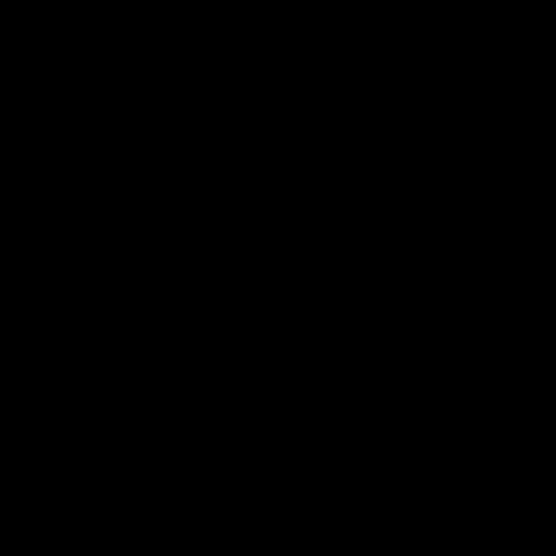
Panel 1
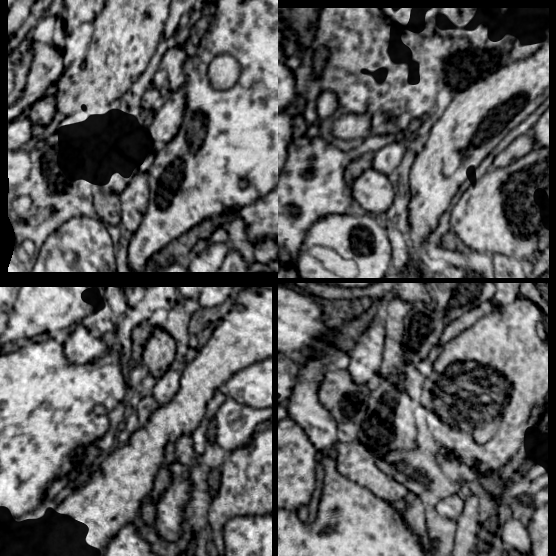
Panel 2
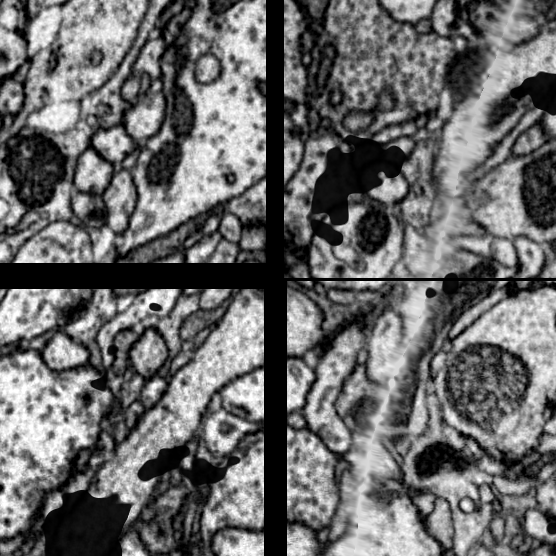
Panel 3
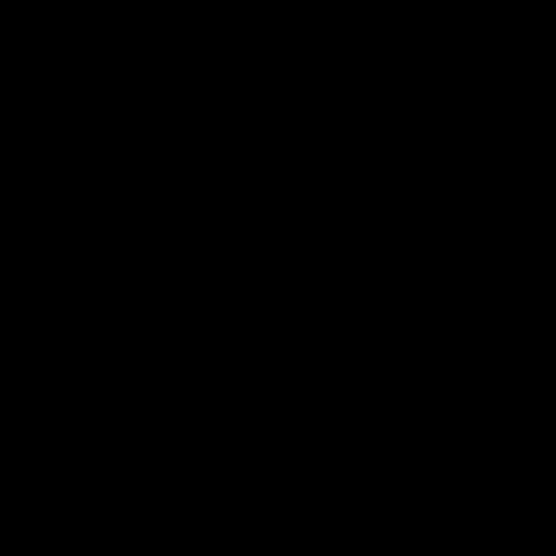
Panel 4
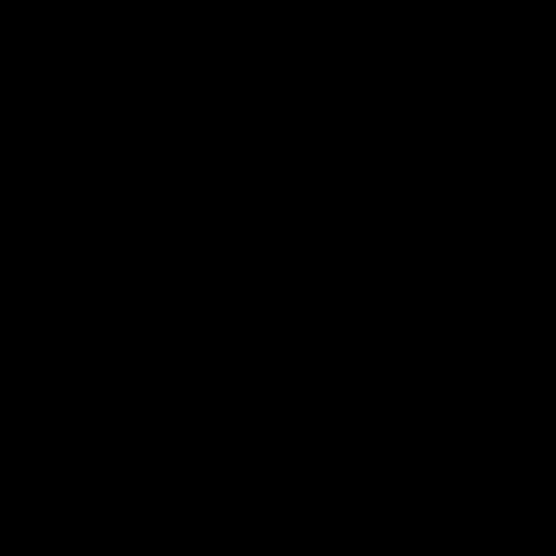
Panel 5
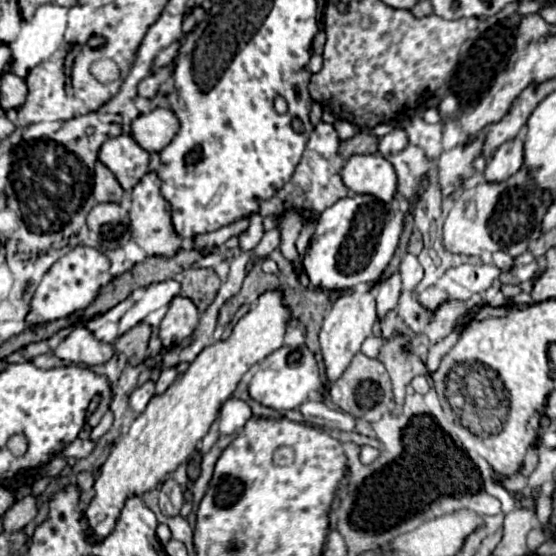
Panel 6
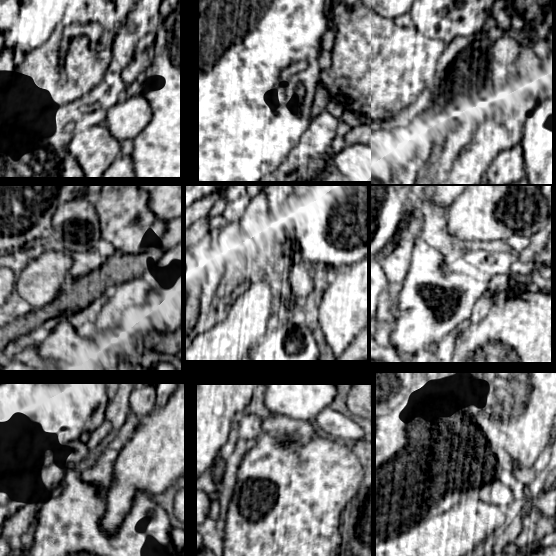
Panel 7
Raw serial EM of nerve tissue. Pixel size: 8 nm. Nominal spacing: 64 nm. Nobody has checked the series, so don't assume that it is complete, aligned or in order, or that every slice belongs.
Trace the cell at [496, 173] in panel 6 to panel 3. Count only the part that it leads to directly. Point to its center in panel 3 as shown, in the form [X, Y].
[537, 137]

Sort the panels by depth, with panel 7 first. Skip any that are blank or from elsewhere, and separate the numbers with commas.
7, 6, 3, 2

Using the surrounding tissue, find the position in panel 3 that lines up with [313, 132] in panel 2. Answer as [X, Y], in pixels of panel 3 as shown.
[323, 125]

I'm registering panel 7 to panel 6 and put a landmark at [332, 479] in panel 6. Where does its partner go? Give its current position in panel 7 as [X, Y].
[345, 487]

